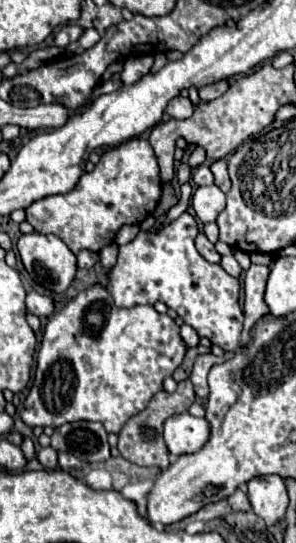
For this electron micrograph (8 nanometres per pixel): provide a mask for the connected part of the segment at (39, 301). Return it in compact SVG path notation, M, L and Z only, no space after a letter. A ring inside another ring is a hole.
M31 292L27 296L27 310L37 314L39 318L41 316L49 316L53 312L53 302L49 296L43 296L43 294L37 294L37 292Z

